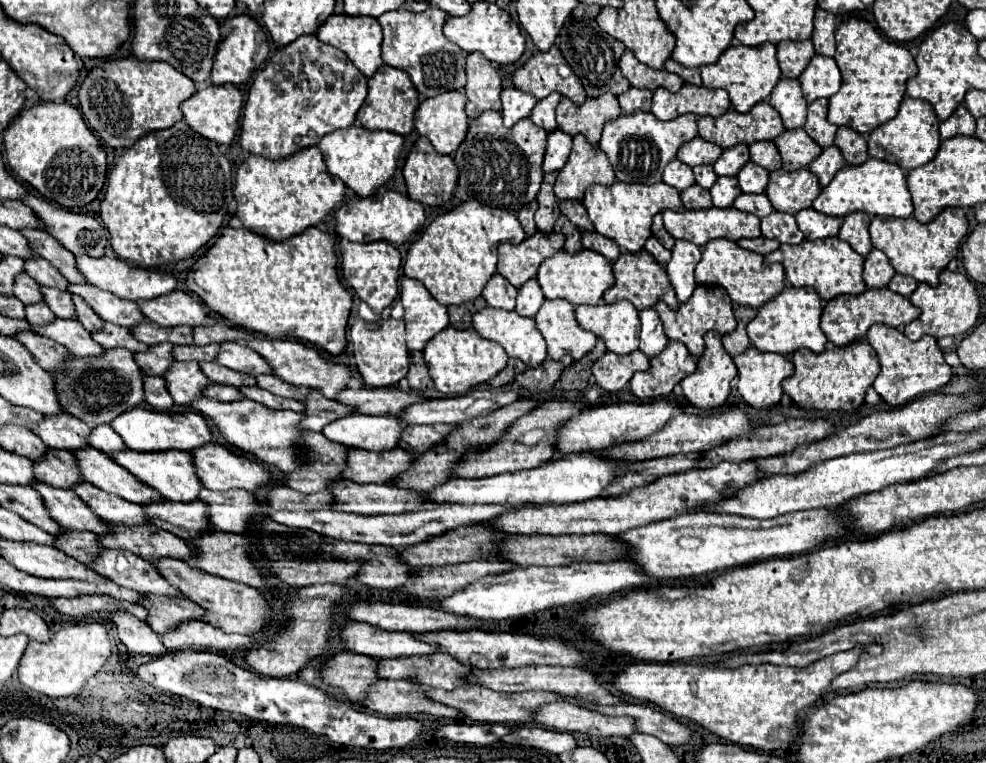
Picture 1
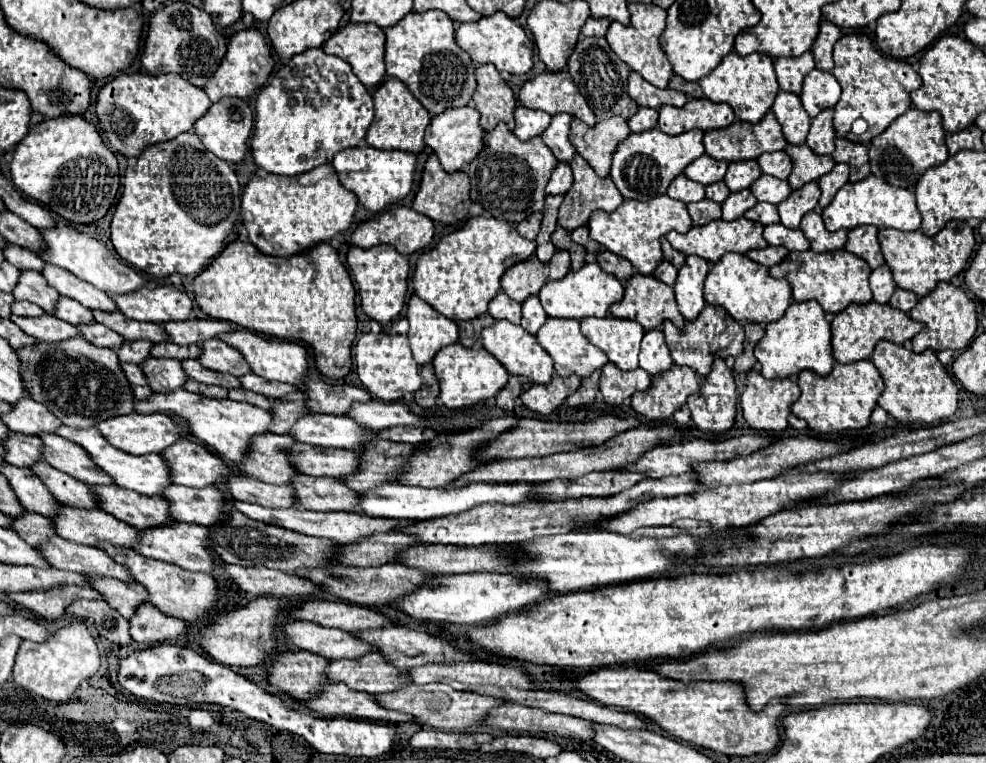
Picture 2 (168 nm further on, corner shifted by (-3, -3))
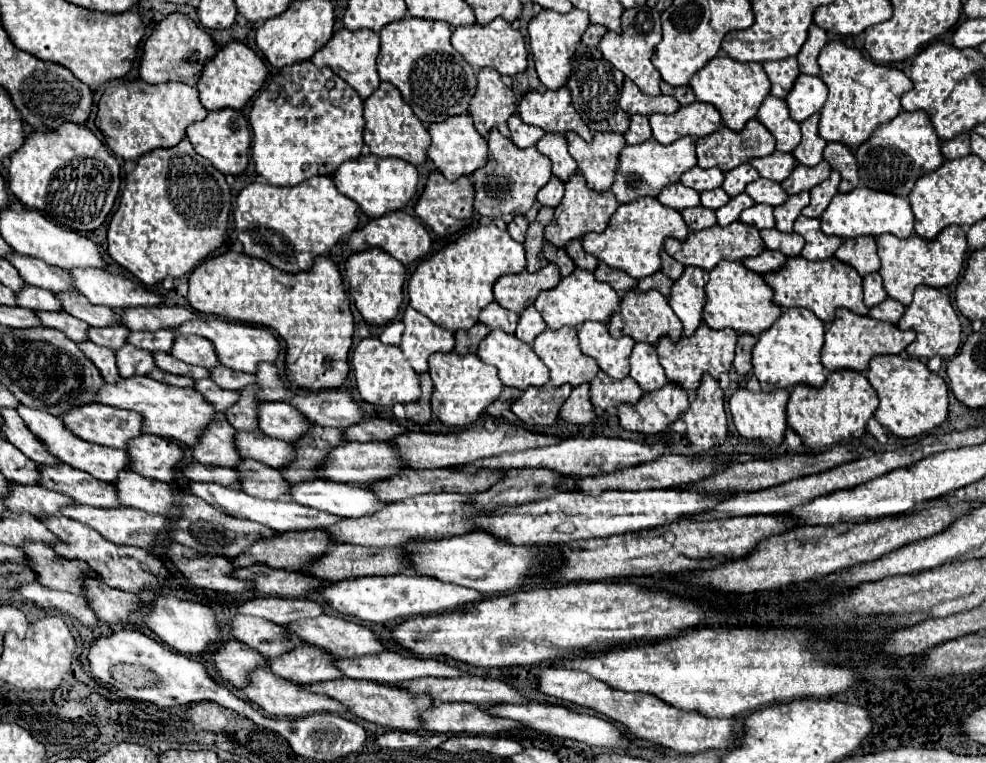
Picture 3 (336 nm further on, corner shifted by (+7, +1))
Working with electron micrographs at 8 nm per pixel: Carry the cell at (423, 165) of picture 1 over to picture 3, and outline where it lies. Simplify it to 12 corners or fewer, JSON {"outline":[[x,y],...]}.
{"outline":[[433,173],[415,215],[439,237],[473,223],[473,181]]}

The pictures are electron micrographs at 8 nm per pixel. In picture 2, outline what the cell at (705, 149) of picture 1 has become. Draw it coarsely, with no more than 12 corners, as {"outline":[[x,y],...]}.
{"outline":[[707,155],[689,163],[683,173],[707,185],[721,181],[727,161]]}

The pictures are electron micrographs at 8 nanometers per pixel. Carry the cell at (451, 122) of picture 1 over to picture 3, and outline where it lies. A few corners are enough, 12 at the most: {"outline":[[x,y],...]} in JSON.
{"outline":[[471,115],[433,123],[429,159],[449,181],[485,167]]}

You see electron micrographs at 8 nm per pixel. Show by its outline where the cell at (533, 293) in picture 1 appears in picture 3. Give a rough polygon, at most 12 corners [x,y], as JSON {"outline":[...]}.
{"outline":[[535,307],[519,315],[515,337],[533,343],[545,331]]}

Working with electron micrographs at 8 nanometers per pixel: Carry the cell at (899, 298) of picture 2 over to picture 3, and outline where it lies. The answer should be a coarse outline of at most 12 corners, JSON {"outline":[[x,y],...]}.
{"outline":[[885,299],[869,311],[869,317],[897,325],[905,307]]}

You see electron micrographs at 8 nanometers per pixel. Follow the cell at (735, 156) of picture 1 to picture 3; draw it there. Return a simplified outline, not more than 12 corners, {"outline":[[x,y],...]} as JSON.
{"outline":[[749,163],[725,173],[723,189],[729,197],[759,179]]}

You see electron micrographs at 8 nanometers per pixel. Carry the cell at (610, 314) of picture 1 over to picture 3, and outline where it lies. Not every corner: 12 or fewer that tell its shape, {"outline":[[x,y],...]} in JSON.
{"outline":[[605,323],[577,329],[583,355],[613,379],[629,375],[635,341]]}

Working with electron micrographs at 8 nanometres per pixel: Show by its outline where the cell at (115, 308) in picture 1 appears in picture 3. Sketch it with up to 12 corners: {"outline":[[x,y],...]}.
{"outline":[[9,253],[29,285],[53,293],[73,289],[67,271],[41,259]]}

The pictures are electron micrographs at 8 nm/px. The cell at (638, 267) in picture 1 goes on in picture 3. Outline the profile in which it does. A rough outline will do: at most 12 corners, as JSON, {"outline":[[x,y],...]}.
{"outline":[[629,291],[609,333],[677,343],[683,325],[659,291]]}

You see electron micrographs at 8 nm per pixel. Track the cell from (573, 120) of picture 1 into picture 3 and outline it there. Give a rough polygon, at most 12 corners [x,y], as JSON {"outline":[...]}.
{"outline":[[567,135],[569,153],[593,191],[609,191],[625,137]]}

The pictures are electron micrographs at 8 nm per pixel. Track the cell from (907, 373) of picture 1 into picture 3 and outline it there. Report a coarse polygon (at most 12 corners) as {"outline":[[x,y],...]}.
{"outline":[[905,353],[865,377],[875,419],[911,439],[947,419],[947,385]]}

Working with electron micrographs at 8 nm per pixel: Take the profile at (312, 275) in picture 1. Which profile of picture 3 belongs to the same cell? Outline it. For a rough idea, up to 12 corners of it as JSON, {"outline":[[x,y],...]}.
{"outline":[[227,251],[187,299],[277,331],[291,385],[345,385],[355,321],[341,273]]}

